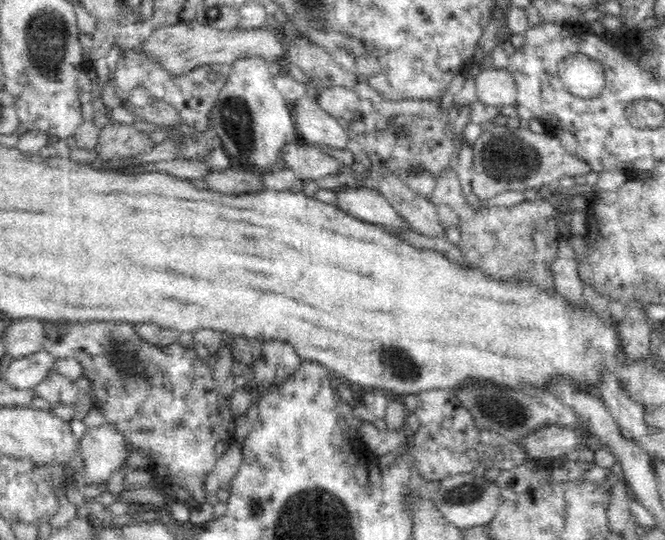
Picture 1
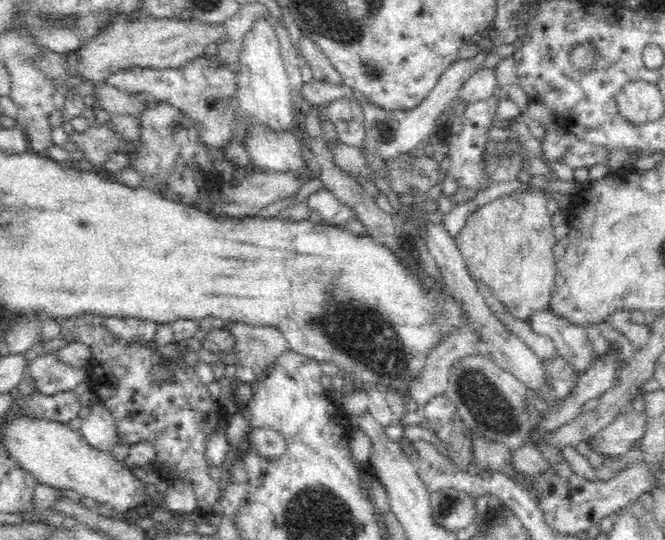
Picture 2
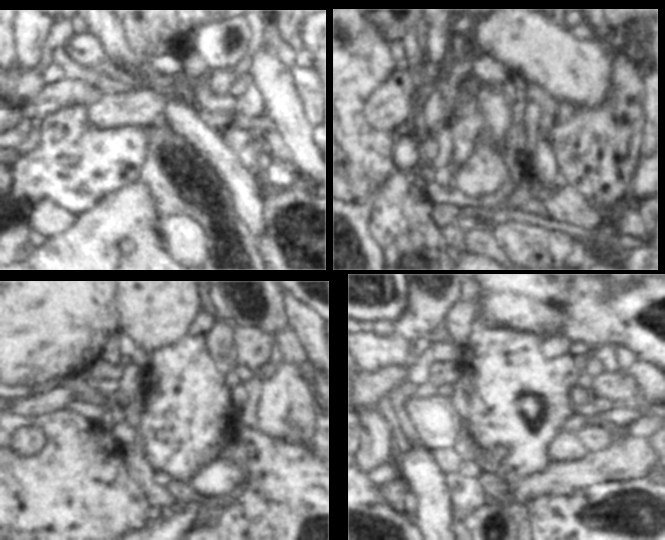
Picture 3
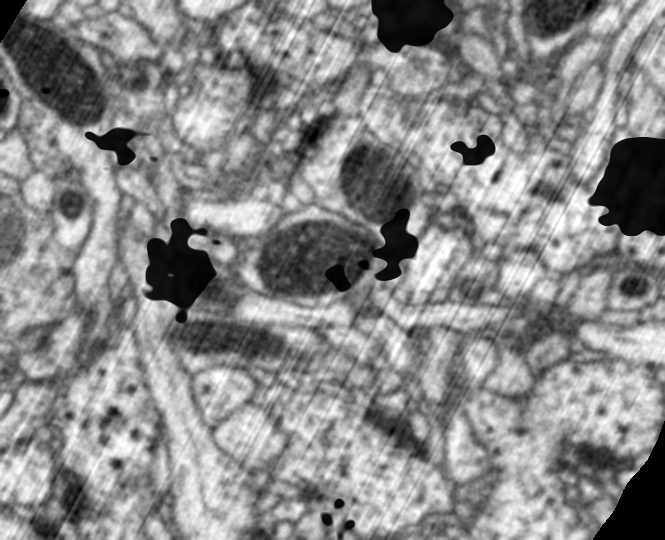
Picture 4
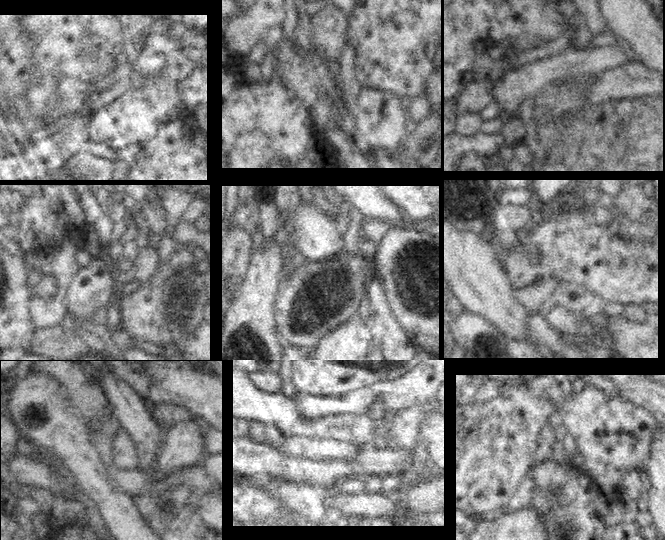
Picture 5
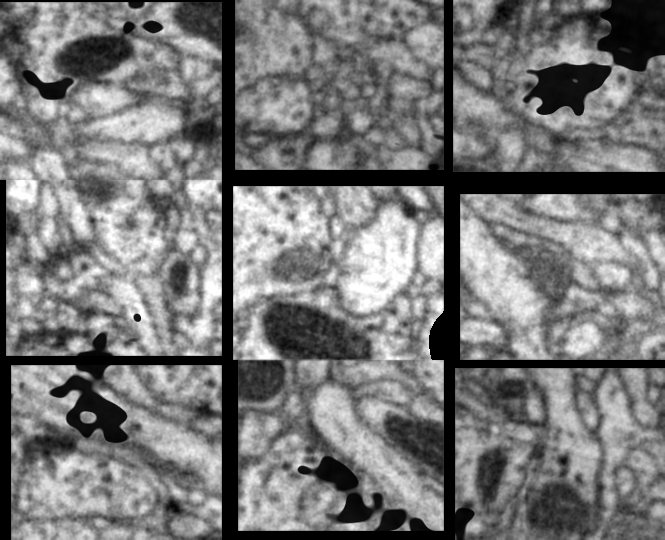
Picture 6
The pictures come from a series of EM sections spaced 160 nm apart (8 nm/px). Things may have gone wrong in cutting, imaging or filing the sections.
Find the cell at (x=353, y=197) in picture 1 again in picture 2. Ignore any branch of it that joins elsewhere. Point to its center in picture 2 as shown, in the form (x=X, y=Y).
(x=331, y=212)

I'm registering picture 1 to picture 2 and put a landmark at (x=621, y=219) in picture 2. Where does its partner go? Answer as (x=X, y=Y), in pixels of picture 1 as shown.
(x=630, y=218)

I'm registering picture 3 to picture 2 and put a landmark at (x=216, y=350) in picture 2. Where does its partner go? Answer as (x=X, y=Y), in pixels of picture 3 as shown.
(x=427, y=199)

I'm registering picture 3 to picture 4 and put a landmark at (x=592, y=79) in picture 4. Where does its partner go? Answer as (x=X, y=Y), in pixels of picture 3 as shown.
(x=653, y=387)

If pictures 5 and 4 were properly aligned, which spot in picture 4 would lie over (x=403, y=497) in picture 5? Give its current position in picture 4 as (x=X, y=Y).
(x=581, y=90)

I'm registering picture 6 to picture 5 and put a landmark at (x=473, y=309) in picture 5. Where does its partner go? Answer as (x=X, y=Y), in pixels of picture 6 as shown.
(x=356, y=398)

